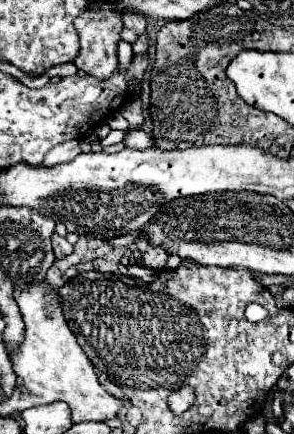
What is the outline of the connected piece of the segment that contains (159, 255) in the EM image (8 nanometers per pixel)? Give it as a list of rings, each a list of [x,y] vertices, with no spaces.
[[[136,237],[136,247],[140,251],[140,259],[142,263],[136,265],[144,265],[146,269],[164,269],[168,253],[166,251],[156,251],[154,247],[148,247],[148,243],[144,243],[144,237]]]

